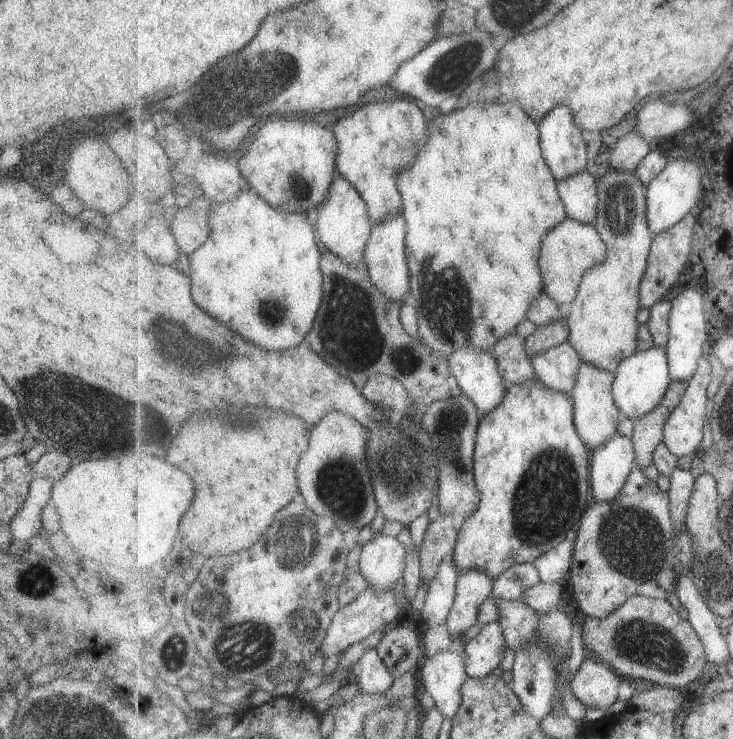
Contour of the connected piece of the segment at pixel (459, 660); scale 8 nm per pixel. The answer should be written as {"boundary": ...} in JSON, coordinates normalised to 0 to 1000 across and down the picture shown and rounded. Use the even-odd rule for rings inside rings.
{"boundary":[[[623,880],[602,881],[591,890],[581,892],[574,905],[574,923],[581,936],[593,947],[593,954],[606,966],[606,972],[613,972],[615,977],[626,963],[633,943],[630,928],[640,916],[633,888]]]}

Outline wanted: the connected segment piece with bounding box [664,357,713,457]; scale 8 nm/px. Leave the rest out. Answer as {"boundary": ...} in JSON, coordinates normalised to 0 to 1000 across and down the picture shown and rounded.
{"boundary":[[[965,483],[955,487],[950,507],[940,517],[940,522],[935,529],[933,539],[924,548],[921,556],[911,566],[906,576],[906,598],[915,608],[918,614],[925,618],[941,617],[954,606],[954,601],[959,598],[959,579],[965,574],[969,564],[971,549],[970,539],[966,535],[966,522],[971,518],[971,493]]]}

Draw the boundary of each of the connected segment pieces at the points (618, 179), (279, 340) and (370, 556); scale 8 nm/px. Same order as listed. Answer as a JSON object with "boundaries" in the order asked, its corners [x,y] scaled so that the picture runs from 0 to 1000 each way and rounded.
{"boundaries":[[[[831,227],[817,244],[816,294],[812,306],[819,311],[829,336],[829,349],[823,356],[799,367],[791,384],[787,403],[774,417],[772,436],[778,444],[776,463],[791,476],[795,490],[839,505],[850,487],[872,476],[873,441],[869,425],[874,419],[873,387],[884,365],[884,352],[889,344],[892,317],[885,309],[884,253],[865,233],[846,233]]],[[[345,254],[333,256],[325,267],[304,273],[304,276],[291,276],[286,292],[286,304],[291,309],[288,319],[285,319],[285,325],[269,341],[261,344],[263,368],[259,368],[259,371],[261,379],[263,379],[263,401],[269,401],[269,414],[274,414],[280,422],[293,428],[304,438],[315,441],[318,447],[326,447],[334,457],[340,457],[342,463],[362,474],[387,475],[389,472],[417,464],[419,455],[431,438],[432,426],[437,425],[437,417],[442,411],[443,378],[437,359],[442,336],[435,326],[428,295],[424,288],[390,288],[378,284]]],[[[514,721],[492,742],[490,766],[503,794],[521,805],[535,801],[553,777],[557,740],[536,724]]]]}

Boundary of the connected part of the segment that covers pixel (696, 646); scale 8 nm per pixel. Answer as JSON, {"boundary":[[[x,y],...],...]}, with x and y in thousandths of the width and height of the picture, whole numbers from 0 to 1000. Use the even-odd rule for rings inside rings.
{"boundary":[[[862,806],[847,823],[824,838],[802,835],[797,844],[795,874],[832,899],[851,920],[887,920],[892,928],[932,931],[960,912],[965,882],[940,839],[929,836],[910,811]]]}

